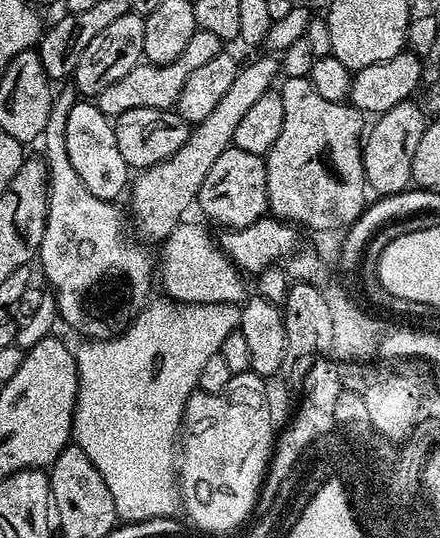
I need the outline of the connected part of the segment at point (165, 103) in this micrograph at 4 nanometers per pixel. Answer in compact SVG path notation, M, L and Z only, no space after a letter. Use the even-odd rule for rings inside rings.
M197 30L194 37L190 37L186 50L175 61L170 61L170 65L154 65L153 63L142 61L126 77L110 85L110 89L104 89L102 93L95 96L96 108L109 119L116 120L122 113L127 113L130 109L162 109L170 111L175 108L178 97L182 93L182 87L186 81L197 72L206 61L214 61L222 50L222 40L214 33L206 33Z

